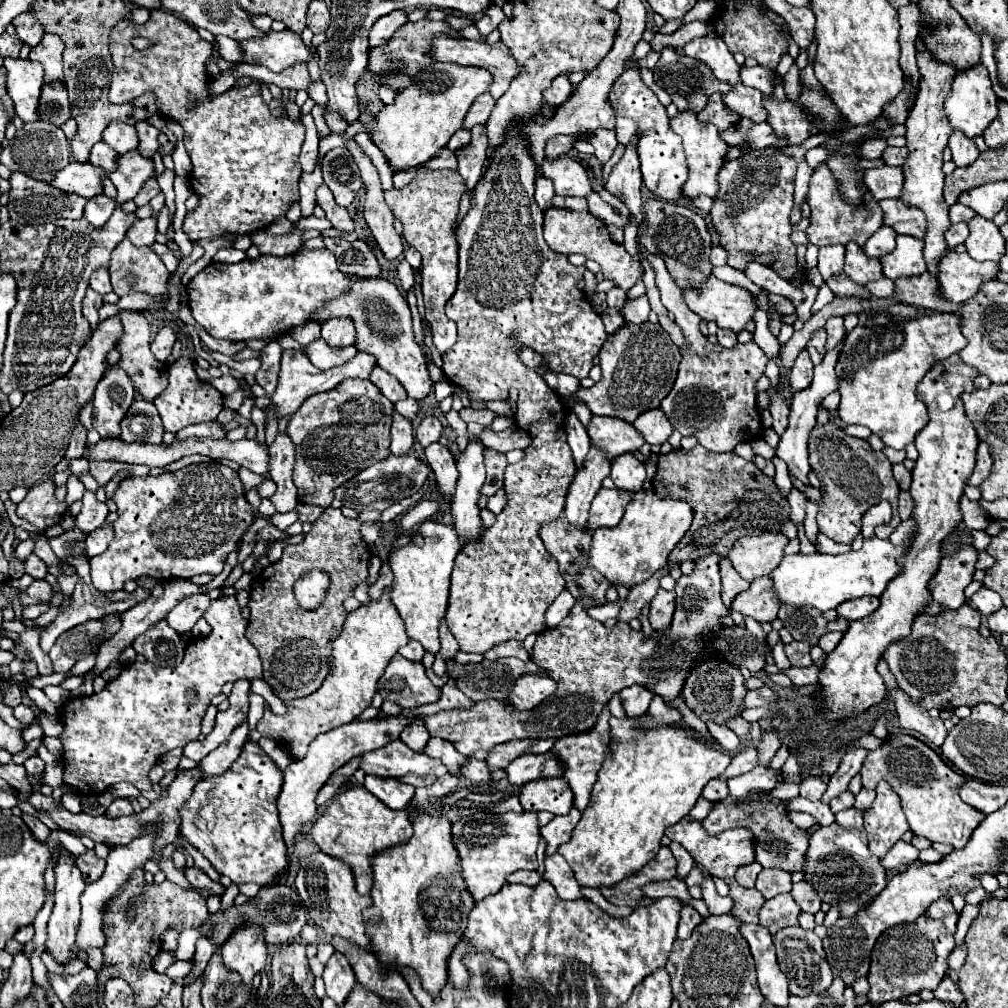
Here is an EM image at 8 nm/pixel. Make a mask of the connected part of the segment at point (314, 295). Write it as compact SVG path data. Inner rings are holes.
M300 249L288 257L272 257L260 255L258 259L246 259L240 263L210 263L202 269L188 285L188 305L196 323L214 339L228 339L228 341L250 341L250 339L278 339L286 331L296 325L308 321L324 321L328 315L352 315L356 327L356 349L364 347L364 351L372 351L376 355L378 365L394 375L402 387L406 389L408 397L420 401L430 395L432 379L426 369L426 359L418 343L412 335L412 321L410 309L398 287L386 279L364 279L364 281L348 281L344 273L338 271L336 259L328 249L306 251Z

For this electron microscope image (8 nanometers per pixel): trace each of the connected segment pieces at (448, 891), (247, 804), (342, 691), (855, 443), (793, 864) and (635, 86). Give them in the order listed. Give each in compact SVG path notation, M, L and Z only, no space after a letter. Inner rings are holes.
M418 811L412 817L412 827L414 835L406 843L372 855L372 907L362 913L376 957L390 969L396 965L414 969L424 989L438 995L446 983L446 959L460 941L476 901L462 877L460 857L452 841L452 821Z
M248 741L242 755L226 773L196 783L192 797L188 797L188 803L180 809L180 835L196 847L220 875L230 877L236 885L250 881L260 887L286 883L286 843L276 809L280 787L282 771L258 743Z
M386 589L380 601L372 601L370 605L362 605L360 609L348 613L344 629L334 641L332 667L322 687L308 697L284 701L288 707L284 715L274 715L266 705L264 717L258 721L256 729L262 733L262 737L280 743L294 759L304 759L308 745L320 733L326 733L334 727L358 719L362 711L370 707L372 697L376 693L376 683L382 677L386 665L392 661L398 649L408 641L410 639L406 635L404 623L396 607L392 607L390 603L390 589Z
M828 421L826 425L816 425L812 429L812 435L808 437L808 457L812 471L820 479L820 511L818 511L818 527L820 533L828 535L836 543L850 545L854 537L860 533L860 519L862 515L876 503L888 501L892 505L892 531L900 525L900 517L896 513L898 507L898 483L892 475L892 463L882 451L874 451L868 441L850 437L844 433L842 427Z
M750 791L748 795L740 797L740 799L734 799L734 797L726 797L722 801L716 801L712 811L708 813L708 817L702 821L704 829L710 833L710 835L718 835L720 831L726 831L730 829L728 825L732 825L732 829L736 827L744 827L744 829L750 829L754 833L754 853L756 853L756 861L764 867L764 869L770 869L770 867L778 867L778 869L784 869L788 873L794 873L794 871L802 871L804 873L804 867L806 867L806 849L808 849L808 841L810 841L810 835L796 827L790 819L788 819L788 807L786 807L786 801L780 801L780 799L772 799L770 797L770 791ZM750 793L760 793L758 799L750 799Z
M626 69L624 75L620 75L620 79L612 87L610 103L616 111L618 143L628 145L634 137L638 137L636 143L638 143L638 155L642 163L642 177L644 177L646 189L666 201L678 201L682 197L682 187L688 179L682 139L670 129L664 105L642 83L638 69Z

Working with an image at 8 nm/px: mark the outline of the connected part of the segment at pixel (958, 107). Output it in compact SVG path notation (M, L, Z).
M978 63L966 71L958 71L954 81L952 81L952 91L948 93L948 99L946 99L946 115L950 119L950 125L954 129L960 129L964 131L964 135L968 135L970 139L982 135L984 127L988 127L988 123L996 117L996 111L998 111L998 97L996 93L992 91L992 81L990 81L990 75L988 75L988 69Z

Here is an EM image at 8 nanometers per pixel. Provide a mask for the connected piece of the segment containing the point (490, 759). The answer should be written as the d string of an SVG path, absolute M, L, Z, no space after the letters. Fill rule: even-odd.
M518 739L512 743L502 743L496 745L488 757L486 757L486 765L490 767L490 775L492 781L500 781L502 777L506 777L506 767L512 763L512 759L532 751L532 753L544 753L552 749L552 739L550 741L534 741L534 739Z

